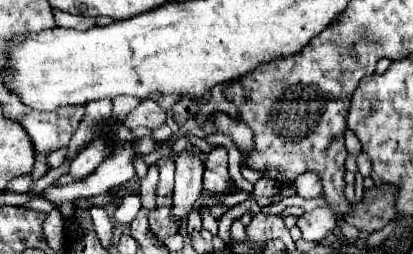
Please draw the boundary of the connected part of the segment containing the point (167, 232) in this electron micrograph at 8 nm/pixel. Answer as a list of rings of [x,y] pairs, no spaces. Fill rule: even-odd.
[[[160,197],[158,201],[158,211],[148,211],[148,223],[150,223],[150,231],[156,237],[170,237],[174,233],[178,233],[178,223],[170,219],[170,211],[162,211],[162,205],[168,207],[170,203],[166,203],[166,197]]]

